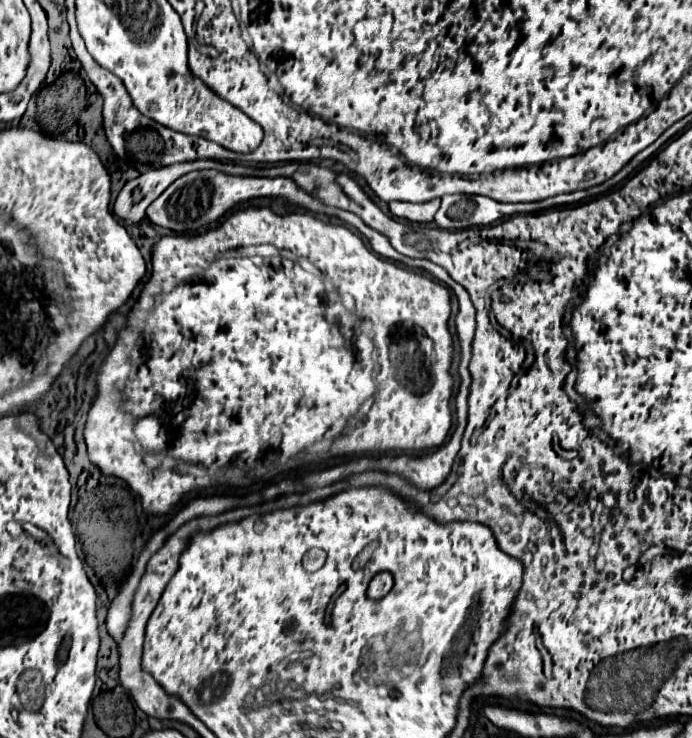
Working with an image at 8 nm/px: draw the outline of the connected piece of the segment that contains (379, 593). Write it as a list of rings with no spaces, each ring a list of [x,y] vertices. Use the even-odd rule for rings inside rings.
[[[382,571],[376,577],[372,577],[372,581],[368,585],[368,597],[370,599],[382,599],[390,589],[392,589],[392,575]]]

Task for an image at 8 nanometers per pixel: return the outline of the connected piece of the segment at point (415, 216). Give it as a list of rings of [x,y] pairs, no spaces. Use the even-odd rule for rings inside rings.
[[[432,199],[426,203],[402,203],[402,201],[392,201],[390,211],[392,215],[416,223],[430,223],[440,207],[440,199]]]

